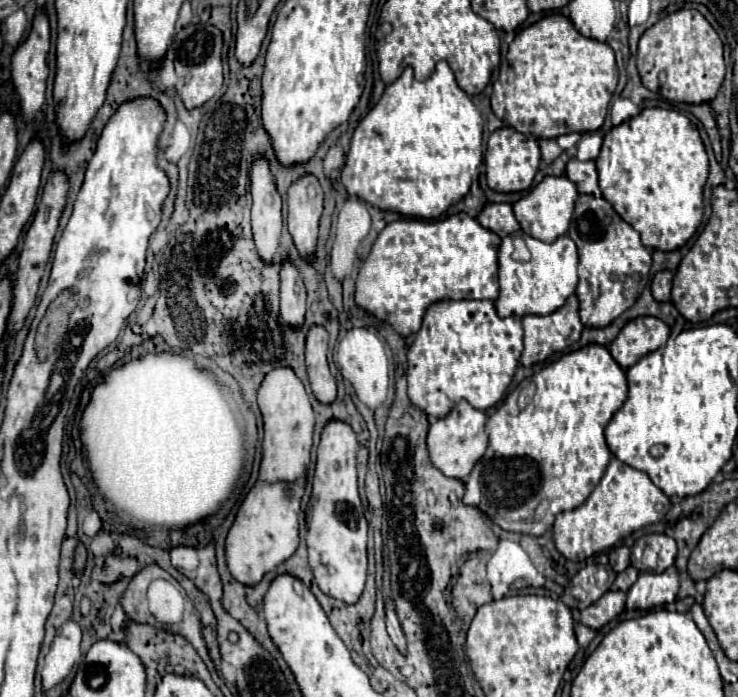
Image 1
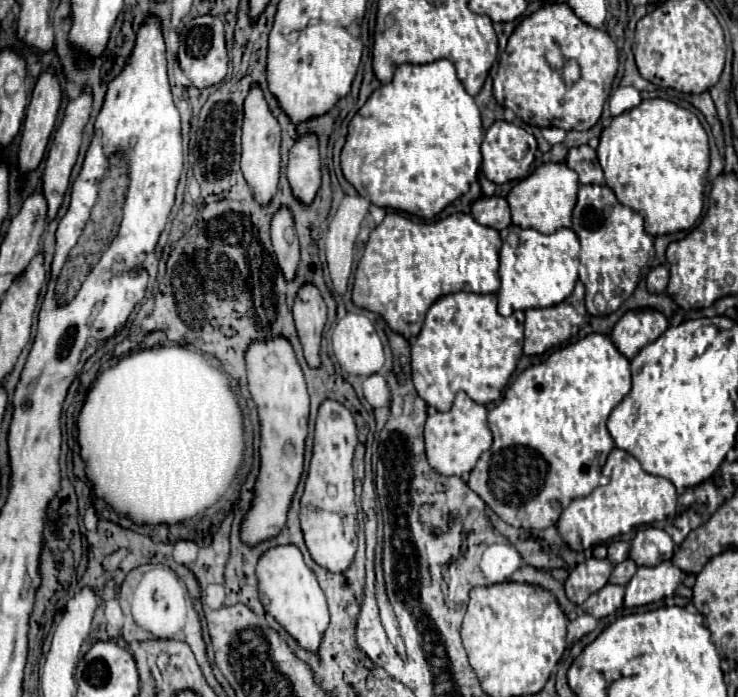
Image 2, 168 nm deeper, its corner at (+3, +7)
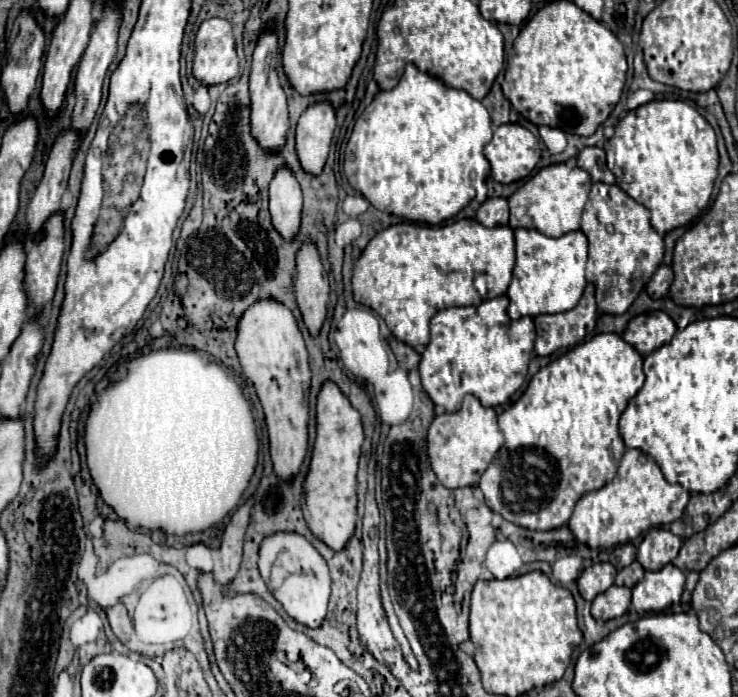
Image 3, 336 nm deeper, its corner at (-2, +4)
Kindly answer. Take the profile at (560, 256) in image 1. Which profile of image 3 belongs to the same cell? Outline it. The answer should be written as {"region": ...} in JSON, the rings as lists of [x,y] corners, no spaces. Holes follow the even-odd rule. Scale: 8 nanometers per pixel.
{"region":[[[516,229],[516,267],[508,287],[510,319],[536,317],[542,313],[564,313],[576,307],[586,287],[586,259],[588,239],[582,231],[566,233],[560,239],[552,239],[534,229]]]}

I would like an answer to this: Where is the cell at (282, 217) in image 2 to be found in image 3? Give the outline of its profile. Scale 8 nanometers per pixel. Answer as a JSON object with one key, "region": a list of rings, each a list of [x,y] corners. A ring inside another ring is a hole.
{"region":[[[280,167],[270,181],[270,215],[278,233],[292,239],[300,227],[302,191],[288,167]]]}

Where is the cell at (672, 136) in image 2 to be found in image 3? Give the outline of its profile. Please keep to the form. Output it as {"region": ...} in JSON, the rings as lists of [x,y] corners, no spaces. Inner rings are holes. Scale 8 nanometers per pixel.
{"region":[[[650,101],[626,113],[624,119],[618,121],[614,129],[614,145],[612,139],[606,141],[604,151],[608,155],[608,167],[616,175],[616,185],[624,189],[630,197],[642,203],[652,213],[652,227],[664,235],[676,227],[688,225],[696,219],[710,201],[714,181],[718,177],[718,147],[716,133],[710,123],[684,101]]]}

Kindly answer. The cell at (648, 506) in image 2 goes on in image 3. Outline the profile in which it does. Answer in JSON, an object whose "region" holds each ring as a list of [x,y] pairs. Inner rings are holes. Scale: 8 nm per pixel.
{"region":[[[628,449],[622,457],[622,463],[618,467],[618,475],[612,483],[604,485],[598,491],[586,493],[574,509],[574,515],[570,517],[568,527],[572,529],[574,537],[588,545],[590,549],[600,547],[614,547],[620,543],[626,543],[630,539],[636,539],[640,533],[648,531],[656,525],[668,525],[676,519],[680,519],[684,507],[690,499],[690,493],[680,485],[672,485],[664,481],[664,475],[658,467],[658,463],[642,453],[640,449]]]}

